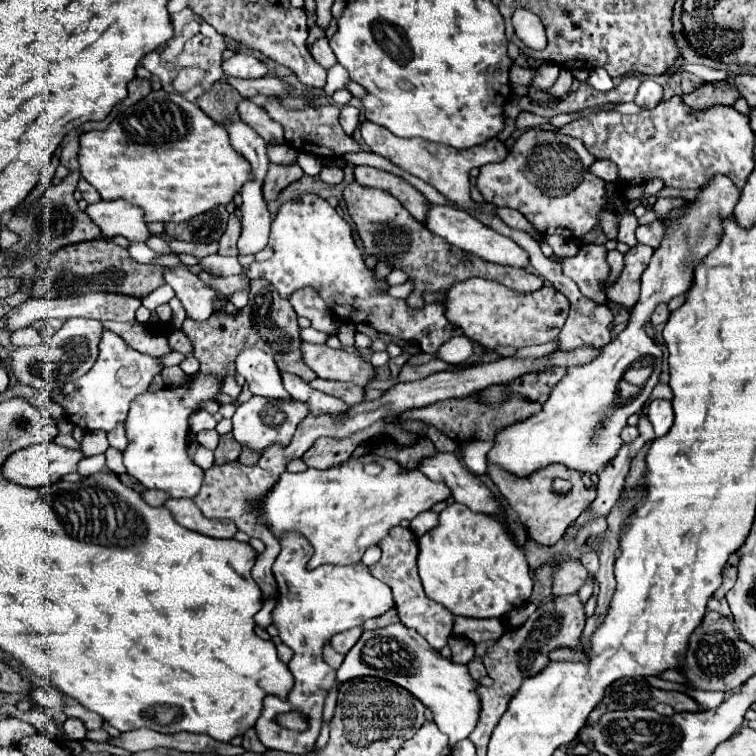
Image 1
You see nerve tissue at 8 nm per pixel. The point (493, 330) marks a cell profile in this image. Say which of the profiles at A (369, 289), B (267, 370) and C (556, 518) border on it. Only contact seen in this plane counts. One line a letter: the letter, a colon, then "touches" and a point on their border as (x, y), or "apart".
A: touches (451, 321)
B: apart
C: apart

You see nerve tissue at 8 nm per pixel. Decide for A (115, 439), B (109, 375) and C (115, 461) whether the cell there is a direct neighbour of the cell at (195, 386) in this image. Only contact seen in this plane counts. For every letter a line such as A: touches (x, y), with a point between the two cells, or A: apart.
A: touches (126, 437)
B: touches (130, 403)
C: touches (123, 463)

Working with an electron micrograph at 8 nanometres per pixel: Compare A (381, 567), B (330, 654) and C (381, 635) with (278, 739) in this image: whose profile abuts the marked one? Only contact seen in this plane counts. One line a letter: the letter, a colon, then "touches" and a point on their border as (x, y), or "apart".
A: touches (383, 583)
B: touches (325, 660)
C: touches (323, 710)

